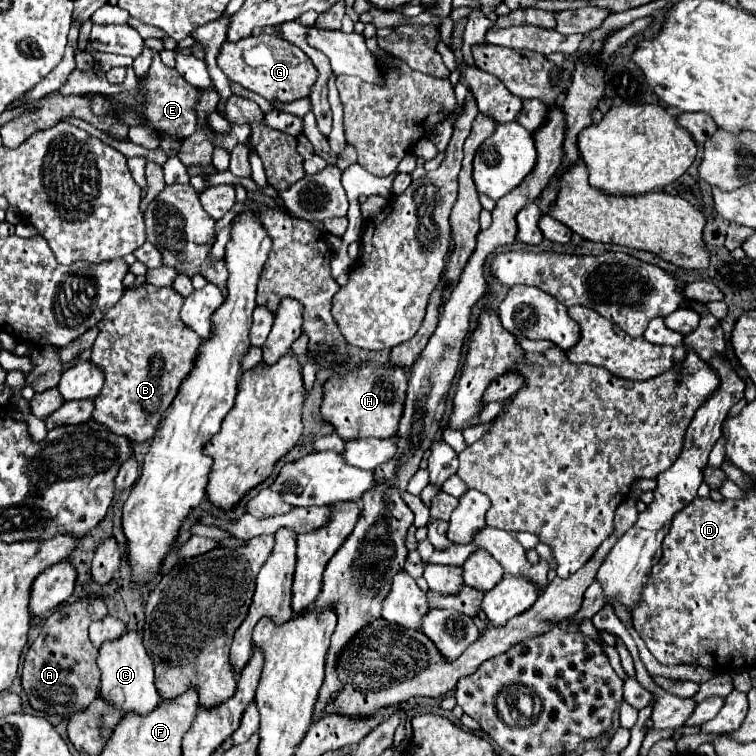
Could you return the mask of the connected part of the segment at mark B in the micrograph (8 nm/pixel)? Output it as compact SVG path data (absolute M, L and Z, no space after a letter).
M143 284L139 288L127 288L123 298L103 316L99 326L99 336L91 348L93 364L97 364L105 372L105 384L101 392L93 400L91 418L107 426L113 434L125 436L129 442L151 442L155 438L155 428L163 416L163 412L175 400L185 376L195 366L195 356L201 346L201 338L179 320L183 298L173 292L173 288L157 288L151 284Z

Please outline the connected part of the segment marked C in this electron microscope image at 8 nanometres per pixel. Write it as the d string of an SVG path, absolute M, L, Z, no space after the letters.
M125 632L115 642L105 642L99 648L97 666L101 670L101 684L99 694L109 700L113 706L123 710L123 714L137 712L137 714L149 714L159 702L159 694L153 684L153 662L145 652L143 646L143 634L139 632Z

